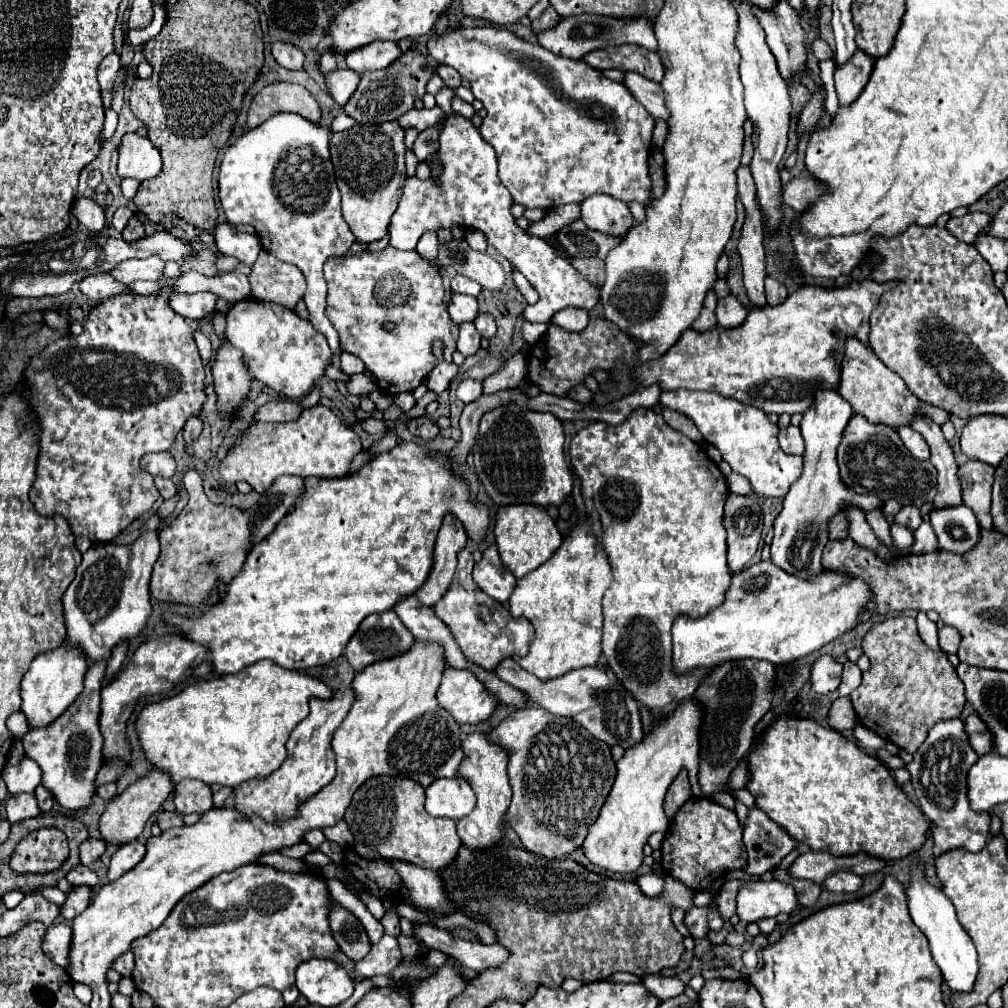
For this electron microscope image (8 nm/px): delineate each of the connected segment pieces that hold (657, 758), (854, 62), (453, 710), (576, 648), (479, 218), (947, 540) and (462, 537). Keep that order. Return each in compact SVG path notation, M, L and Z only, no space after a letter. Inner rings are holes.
M689 699L681 703L663 723L659 723L655 731L645 735L643 743L629 747L623 759L617 761L615 785L581 845L585 857L593 865L613 873L631 873L643 863L643 845L647 843L649 835L665 829L667 817L663 811L663 799L669 783L683 767L687 767L692 794L695 797L703 795L697 777L699 725L701 707Z
M857 51L851 61L835 69L835 91L839 95L839 105L851 105L867 85L869 73L873 69L873 59L867 53Z
M453 667L443 671L437 701L457 723L479 723L497 707L497 699L493 699L493 695L479 679L475 679L473 673Z
M591 517L571 529L571 533L563 539L563 545L557 549L557 553L517 581L517 587L509 599L509 611L515 617L527 617L531 625L535 627L535 637L529 643L529 653L525 657L519 657L517 663L533 673L535 677L549 681L555 677L561 677L567 671L579 669L579 667L595 667L601 657L601 627L603 627L603 613L601 613L601 597L609 589L613 575L609 561L603 551L597 549L599 541L593 537L597 517Z
M453 111L447 113L447 119L439 131L437 159L443 167L439 179L405 179L399 207L393 213L389 225L391 247L401 251L415 249L419 237L425 231L451 231L453 225L479 229L485 235L487 243L493 245L519 273L523 273L539 293L539 301L535 305L529 305L523 313L527 321L547 323L557 311L565 307L583 307L589 311L599 303L599 287L589 283L585 275L559 253L555 245L551 245L543 237L527 233L515 223L515 217L511 215L513 199L497 175L497 155L469 119Z
M965 505L931 511L931 525L939 539L939 549L969 553L981 539L981 527L973 511Z
M447 515L437 535L433 571L429 579L421 585L421 589L415 593L421 605L433 607L445 595L455 573L457 551L461 551L465 545L467 545L467 531L453 515Z

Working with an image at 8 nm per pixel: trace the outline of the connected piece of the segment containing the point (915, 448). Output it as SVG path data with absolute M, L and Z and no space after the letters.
M899 427L897 433L913 457L929 459L929 445L925 443L925 439L917 431L913 431L911 427Z

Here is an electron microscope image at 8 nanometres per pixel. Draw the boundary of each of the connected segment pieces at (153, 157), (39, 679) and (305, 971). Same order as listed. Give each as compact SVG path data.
M127 133L119 143L119 163L117 175L121 179L133 177L145 181L161 171L161 155L147 137L137 133Z
M61 645L49 653L41 653L33 659L29 671L21 681L21 711L27 717L29 729L47 727L57 719L83 691L83 675L87 671L87 661L81 651L71 649L69 645Z
M309 959L297 967L297 989L309 1003L335 1007L353 995L351 975L331 959Z

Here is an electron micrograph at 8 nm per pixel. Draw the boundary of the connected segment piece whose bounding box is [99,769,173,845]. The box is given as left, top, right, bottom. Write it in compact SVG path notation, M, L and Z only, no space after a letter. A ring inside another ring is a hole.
M153 769L149 775L145 775L143 779L139 779L137 783L129 785L123 793L119 793L113 801L109 801L105 813L99 819L99 833L103 837L105 843L115 843L115 845L123 845L127 841L135 841L141 833L143 827L147 823L147 819L159 811L161 803L167 799L167 795L173 791L173 783L169 779L169 775Z

